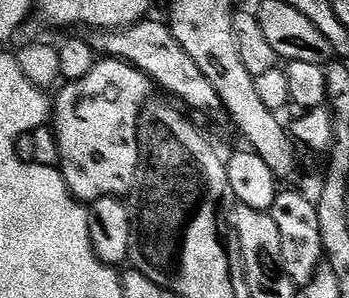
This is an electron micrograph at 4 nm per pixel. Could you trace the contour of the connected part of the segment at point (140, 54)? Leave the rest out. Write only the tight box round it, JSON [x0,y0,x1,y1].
[87,20,225,118]

